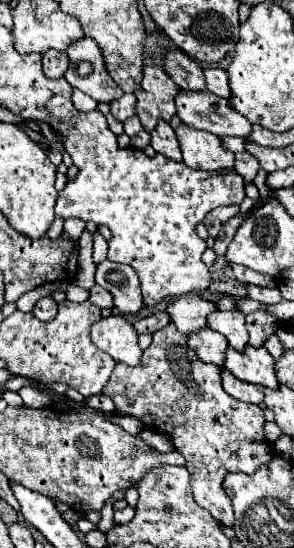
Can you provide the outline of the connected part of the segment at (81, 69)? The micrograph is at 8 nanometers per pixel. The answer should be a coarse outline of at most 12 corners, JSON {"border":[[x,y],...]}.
{"border":[[84,38],[66,50],[66,80],[96,102],[124,92],[110,80],[102,50]]}

